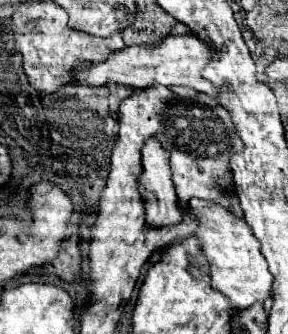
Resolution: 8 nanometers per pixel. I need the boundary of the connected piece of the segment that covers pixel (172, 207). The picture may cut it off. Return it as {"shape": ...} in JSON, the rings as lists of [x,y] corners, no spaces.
{"shape":[[[149,138],[141,150],[141,162],[143,172],[139,176],[139,194],[143,198],[145,206],[145,220],[151,228],[163,228],[163,226],[175,226],[183,220],[183,214],[179,212],[179,200],[175,194],[175,184],[171,180],[171,168],[169,168],[169,150],[161,146],[159,140]]]}

